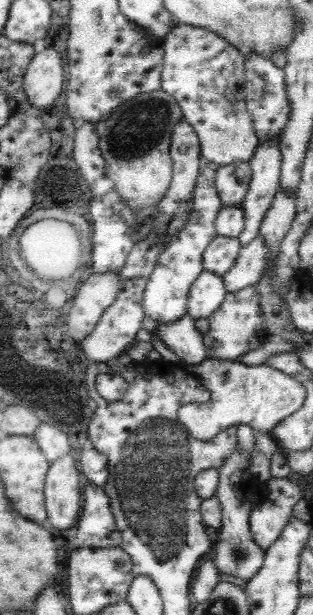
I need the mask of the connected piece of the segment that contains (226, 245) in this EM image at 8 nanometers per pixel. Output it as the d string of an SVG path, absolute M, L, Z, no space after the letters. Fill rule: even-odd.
M215 236L203 252L204 269L220 276L227 273L233 267L241 246L239 238Z

